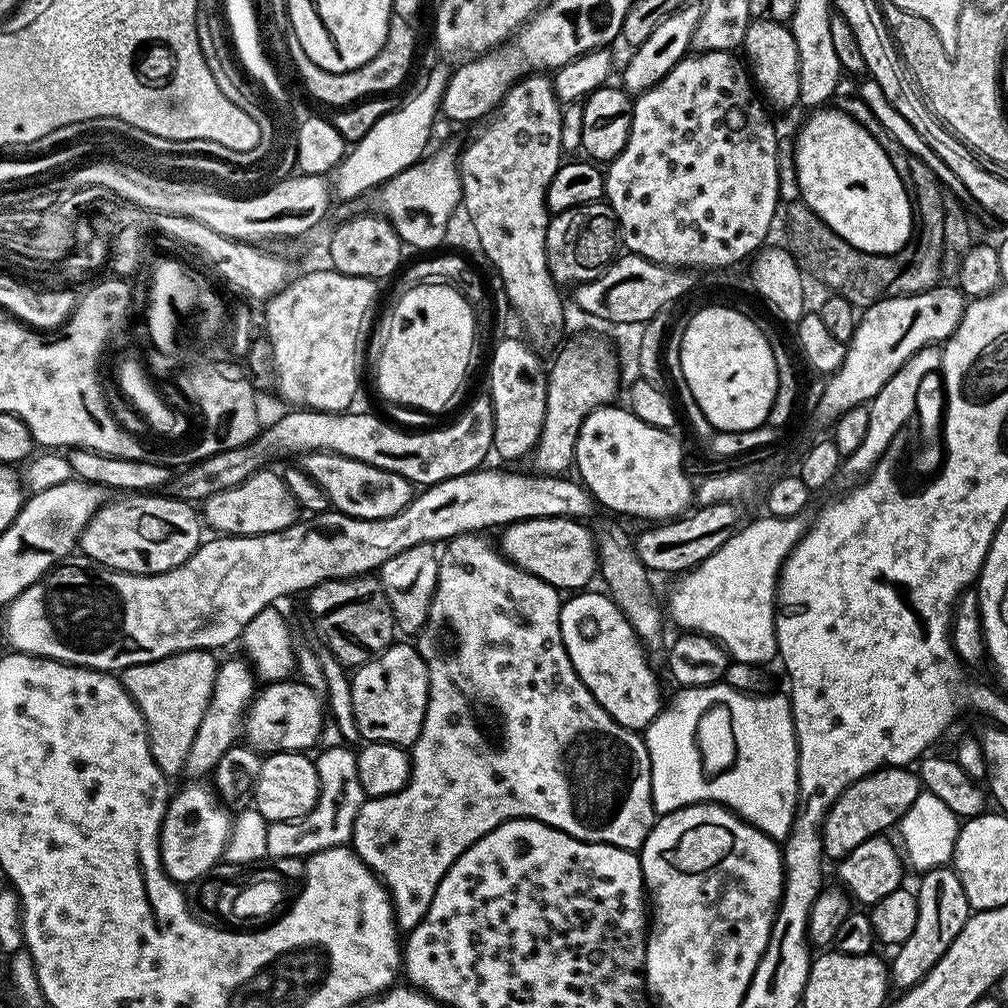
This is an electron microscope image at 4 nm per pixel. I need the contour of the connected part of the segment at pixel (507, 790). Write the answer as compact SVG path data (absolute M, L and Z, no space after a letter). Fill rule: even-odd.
M465 532L463 536L455 536L453 540L447 541L443 545L444 553L443 550L439 553L437 586L433 590L428 617L418 633L418 651L428 667L428 705L422 730L410 748L412 773L408 775L408 785L402 790L389 796L365 799L358 810L358 818L354 818L350 847L387 888L388 897L392 899L392 914L400 930L410 930L422 922L426 910L430 910L430 902L434 902L434 894L442 878L454 861L487 832L508 820L537 820L579 840L589 840L592 844L611 844L627 852L636 852L644 845L652 825L658 819L651 796L650 754L647 753L643 735L631 728L623 728L617 720L610 718L610 714L606 714L594 694L590 694L588 687L580 681L566 654L560 629L561 593L553 584L547 584L542 578L506 559L494 547L493 541L491 544L486 537L484 534Z

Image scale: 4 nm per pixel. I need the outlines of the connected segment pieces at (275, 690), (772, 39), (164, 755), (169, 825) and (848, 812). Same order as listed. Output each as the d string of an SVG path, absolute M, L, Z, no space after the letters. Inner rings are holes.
M291 679L265 683L253 695L242 721L242 736L260 754L273 752L307 753L320 740L326 708L308 684L292 684Z
M763 16L749 24L742 50L750 75L758 87L761 97L773 110L788 110L799 101L799 54L790 28L785 23Z
M207 648L186 649L166 656L158 661L146 662L144 665L130 666L122 672L122 683L128 695L132 697L137 708L144 715L144 723L148 733L148 746L152 750L152 760L165 776L172 778L174 774L183 773L186 754L190 754L190 746L194 742L194 734L198 734L198 726L202 722L202 714L206 714L206 706L212 697L218 660Z
M198 782L191 783L169 799L160 829L160 863L173 881L187 884L205 877L225 853L232 820L219 802L217 795Z
M911 767L903 768L879 768L869 776L862 777L845 790L832 807L822 825L824 837L824 855L829 861L839 862L843 860L850 850L862 846L866 838L874 838L887 833L887 828L895 829L900 819L914 806L914 802L920 796L922 785L919 775Z

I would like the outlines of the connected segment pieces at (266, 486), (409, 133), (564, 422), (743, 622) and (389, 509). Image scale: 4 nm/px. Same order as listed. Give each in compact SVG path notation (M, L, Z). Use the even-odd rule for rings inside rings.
M261 470L246 478L238 486L216 492L202 504L202 520L213 528L213 533L225 536L261 536L267 532L283 532L297 523L296 497L288 489L288 483L278 471Z
M434 69L413 100L408 100L405 104L403 101L393 112L378 118L366 138L351 145L350 151L334 169L334 192L341 201L356 202L359 196L366 195L368 191L369 195L390 178L394 178L394 174L402 174L402 170L425 158L429 151L428 143L432 140L432 127L436 124L436 116L438 120L442 112L449 75L449 69Z
M596 334L585 335L581 340L584 340L581 344L565 343L555 353L556 361L552 368L550 364L546 372L546 414L540 440L530 453L530 461L536 467L533 469L540 474L558 476L567 473L567 468L573 467L576 459L576 436L582 422L595 408L611 405L615 401L612 399L615 398L616 391L621 391L622 388L612 344Z
M761 514L757 520L743 525L710 558L698 567L679 577L666 600L666 612L674 623L685 633L699 632L701 636L711 636L724 647L733 661L764 666L768 659L777 655L776 651L776 585L780 582L780 571L786 558L804 537L806 520L803 515L778 518Z
M305 452L298 460L299 471L318 485L324 493L324 499L335 511L343 516L353 516L363 520L390 518L398 514L414 495L414 486L402 474L358 462L333 452Z

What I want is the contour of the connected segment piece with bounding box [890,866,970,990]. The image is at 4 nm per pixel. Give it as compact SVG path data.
M951 866L931 868L919 877L920 888L915 889L918 902L918 922L914 922L914 934L895 949L896 957L890 960L890 984L893 989L913 988L922 977L946 954L950 942L958 938L958 930L968 921L970 909L966 902L966 890L958 882L956 869Z

